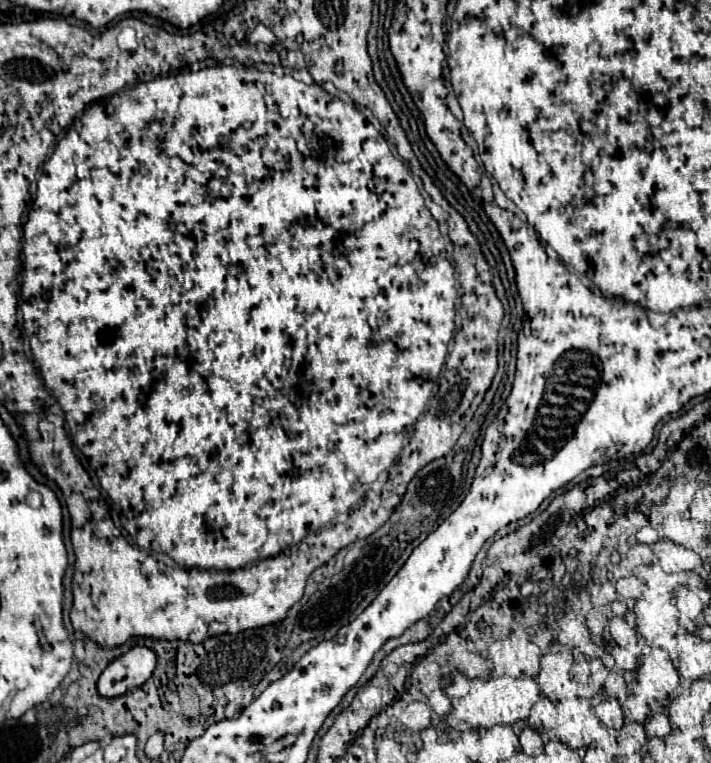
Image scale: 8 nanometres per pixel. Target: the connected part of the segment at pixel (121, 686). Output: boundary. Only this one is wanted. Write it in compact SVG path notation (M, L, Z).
M133 647L123 657L117 657L107 665L97 681L101 697L121 697L131 687L141 687L155 669L155 653L145 647Z

